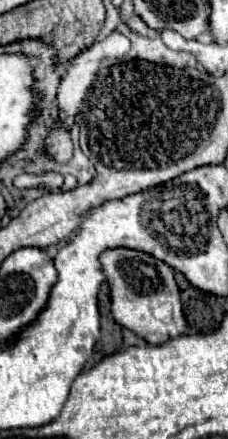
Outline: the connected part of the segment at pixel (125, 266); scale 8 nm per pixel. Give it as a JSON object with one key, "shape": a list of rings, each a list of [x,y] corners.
{"shape":[[[107,249],[101,255],[101,265],[111,285],[111,313],[121,327],[131,329],[151,345],[163,345],[167,339],[175,339],[189,331],[181,293],[169,265],[131,249]]]}

